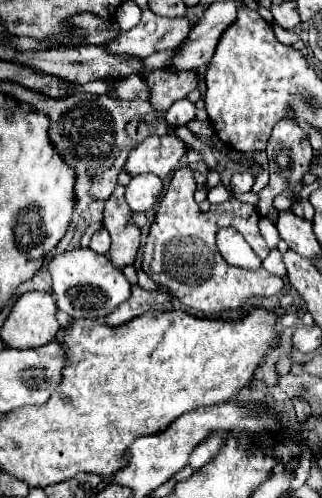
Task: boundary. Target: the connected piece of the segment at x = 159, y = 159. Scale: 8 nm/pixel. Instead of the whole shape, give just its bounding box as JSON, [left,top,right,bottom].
[125,135,187,179]

